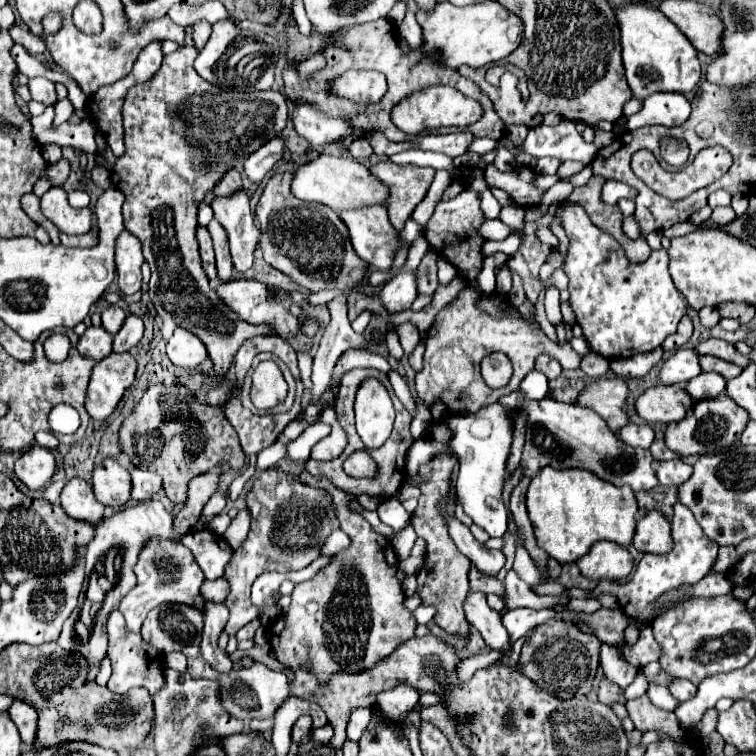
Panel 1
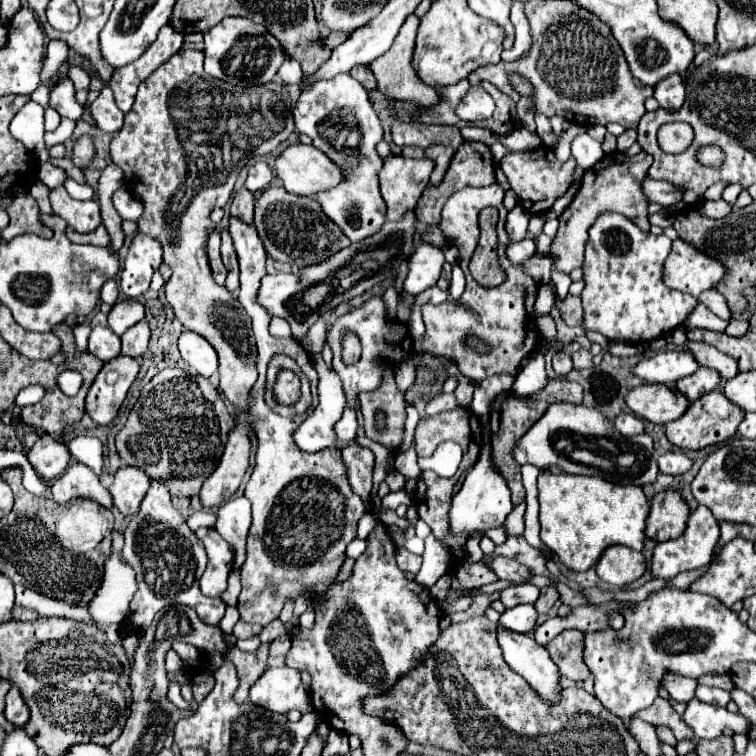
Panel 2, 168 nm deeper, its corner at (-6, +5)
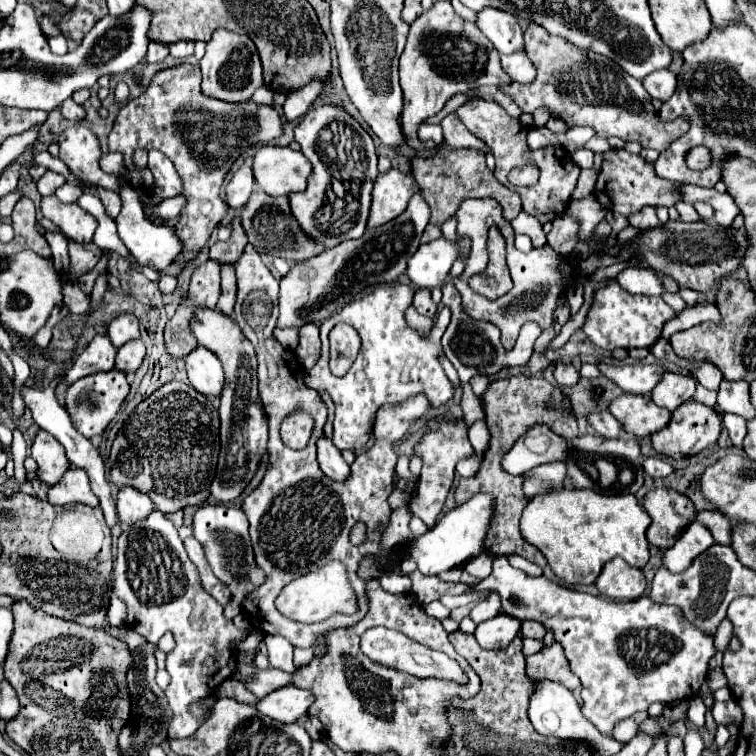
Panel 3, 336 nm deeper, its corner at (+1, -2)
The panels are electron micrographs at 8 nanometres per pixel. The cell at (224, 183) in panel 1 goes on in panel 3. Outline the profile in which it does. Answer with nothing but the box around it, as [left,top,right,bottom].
[211,218,247,266]

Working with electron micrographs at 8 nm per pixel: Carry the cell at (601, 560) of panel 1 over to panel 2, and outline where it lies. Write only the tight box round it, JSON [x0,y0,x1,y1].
[596,545,646,587]

